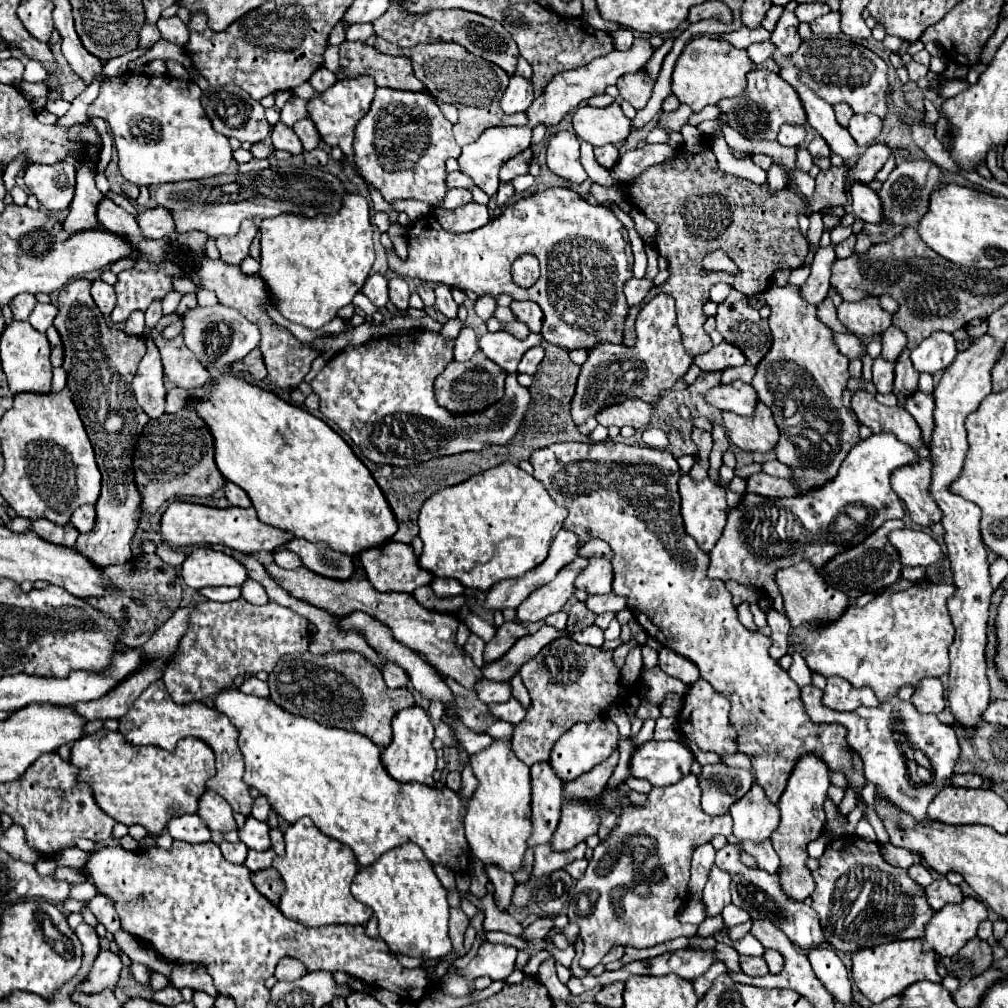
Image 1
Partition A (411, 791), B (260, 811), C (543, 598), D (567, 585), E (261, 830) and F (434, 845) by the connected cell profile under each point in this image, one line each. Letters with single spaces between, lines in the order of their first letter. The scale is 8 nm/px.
A F
B
C D
E

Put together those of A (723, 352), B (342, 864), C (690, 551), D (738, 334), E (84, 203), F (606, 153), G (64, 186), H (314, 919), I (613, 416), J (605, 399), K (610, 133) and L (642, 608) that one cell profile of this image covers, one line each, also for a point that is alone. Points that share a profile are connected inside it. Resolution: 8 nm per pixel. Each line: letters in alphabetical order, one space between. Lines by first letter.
A
B H
C L
D
E
F
G
I
J
K

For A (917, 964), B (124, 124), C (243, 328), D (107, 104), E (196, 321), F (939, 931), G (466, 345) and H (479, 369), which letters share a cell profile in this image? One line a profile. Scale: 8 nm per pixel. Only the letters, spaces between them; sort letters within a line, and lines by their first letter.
A
B D
C E
F
G
H

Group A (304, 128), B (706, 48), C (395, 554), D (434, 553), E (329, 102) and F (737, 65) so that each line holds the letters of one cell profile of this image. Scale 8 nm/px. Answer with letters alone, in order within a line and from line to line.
A
B F
C
D
E

